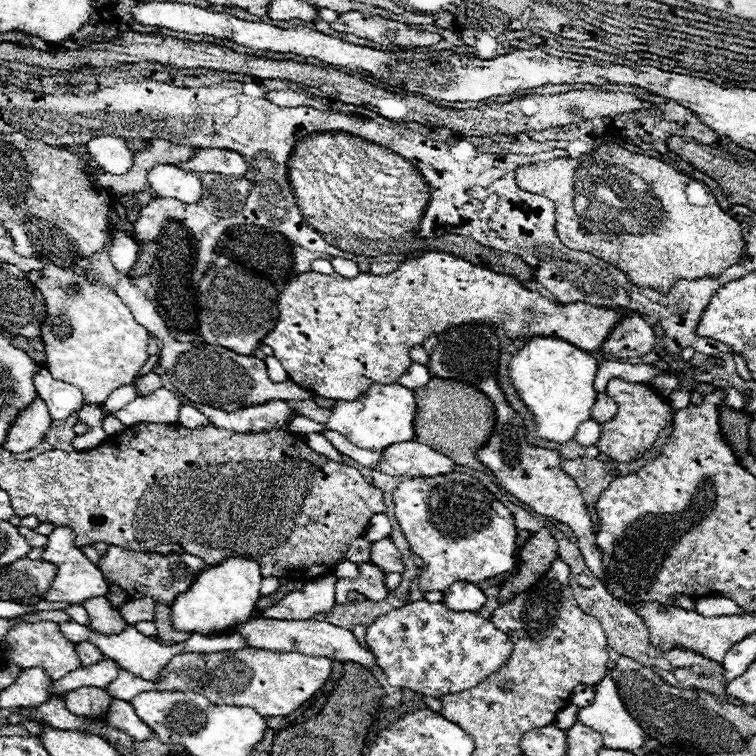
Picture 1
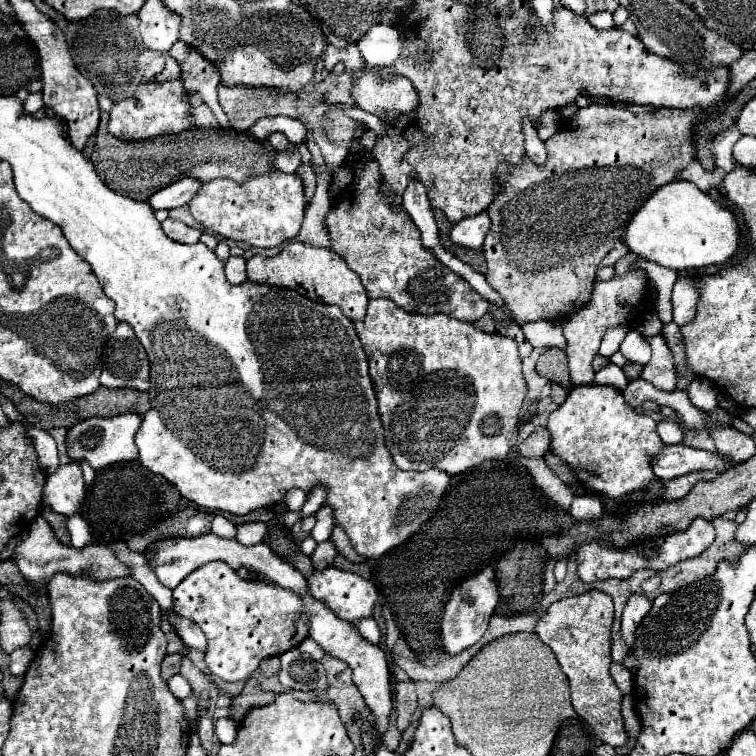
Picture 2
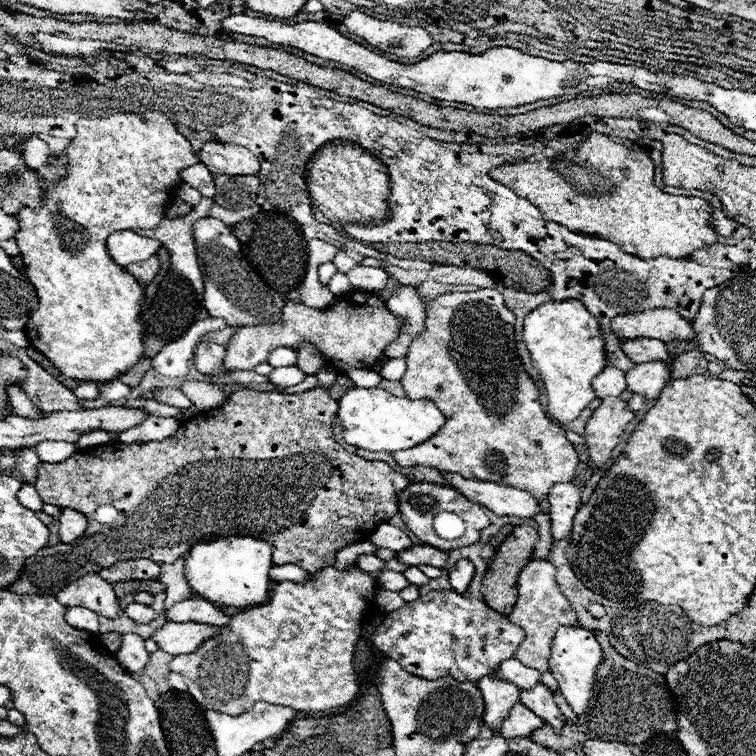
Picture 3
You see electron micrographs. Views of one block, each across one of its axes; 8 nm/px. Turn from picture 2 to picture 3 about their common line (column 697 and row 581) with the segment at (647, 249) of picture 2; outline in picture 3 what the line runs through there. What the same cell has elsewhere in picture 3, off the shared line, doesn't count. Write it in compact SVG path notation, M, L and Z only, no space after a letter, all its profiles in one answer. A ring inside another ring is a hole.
M222 538L210 544L198 544L190 550L190 554L186 554L184 578L192 588L192 592L208 602L214 602L220 606L254 606L254 604L262 604L268 598L268 588L270 588L268 572L272 566L274 566L272 546L268 542L262 542L256 538Z

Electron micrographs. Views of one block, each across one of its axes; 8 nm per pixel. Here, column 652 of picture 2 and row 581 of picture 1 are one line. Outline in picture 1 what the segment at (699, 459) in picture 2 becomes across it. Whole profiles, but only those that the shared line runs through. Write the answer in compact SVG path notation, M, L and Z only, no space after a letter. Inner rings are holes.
M468 580L454 582L444 590L444 604L450 606L450 610L470 610L476 612L484 606L486 596L478 588L478 584L472 584Z

